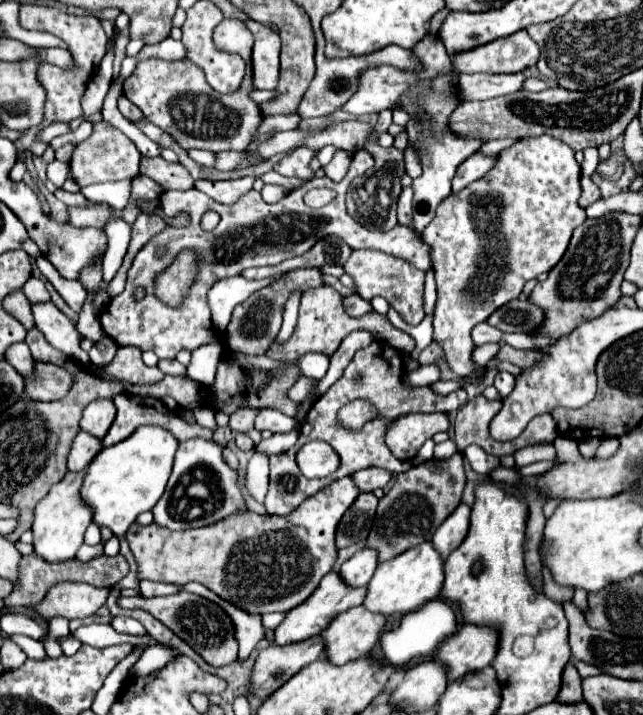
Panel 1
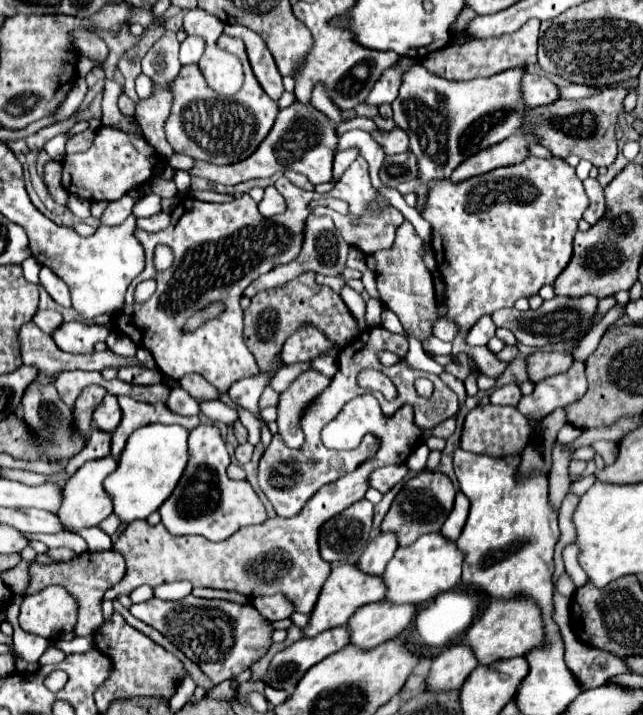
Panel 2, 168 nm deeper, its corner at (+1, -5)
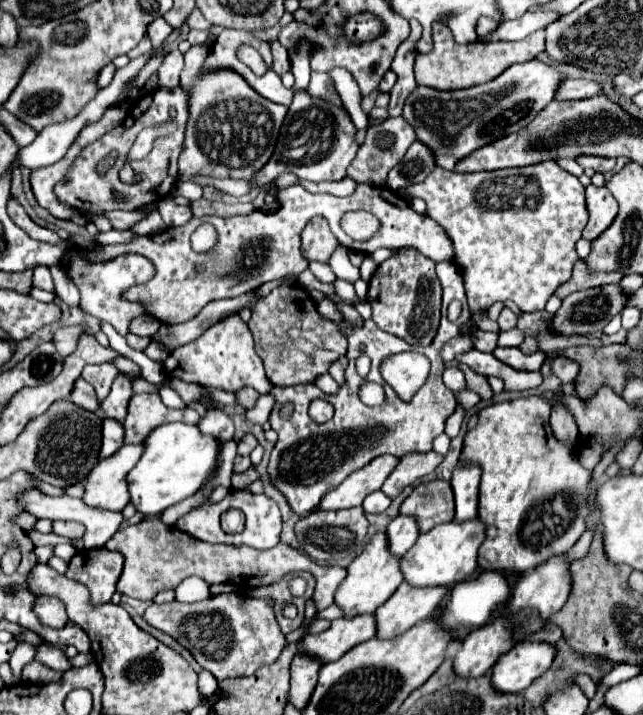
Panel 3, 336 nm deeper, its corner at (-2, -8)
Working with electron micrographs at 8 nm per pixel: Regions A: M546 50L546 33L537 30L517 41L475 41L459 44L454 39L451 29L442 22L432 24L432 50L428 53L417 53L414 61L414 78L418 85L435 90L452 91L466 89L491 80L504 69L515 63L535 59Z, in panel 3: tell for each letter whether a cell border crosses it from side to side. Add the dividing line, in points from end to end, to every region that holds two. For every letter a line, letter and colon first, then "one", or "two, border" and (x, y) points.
A: one

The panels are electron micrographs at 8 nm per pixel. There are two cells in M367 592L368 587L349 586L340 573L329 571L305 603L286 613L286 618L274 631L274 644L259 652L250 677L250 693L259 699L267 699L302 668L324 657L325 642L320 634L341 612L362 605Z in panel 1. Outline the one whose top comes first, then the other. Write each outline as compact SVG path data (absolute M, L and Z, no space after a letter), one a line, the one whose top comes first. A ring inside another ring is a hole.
M329 571L322 578L319 586L314 590L313 595L305 600L305 603L299 604L294 610L286 613L286 618L283 619L281 625L274 631L275 645L285 646L285 644L302 642L313 636L320 635L341 612L345 612L345 610L349 610L349 608L353 608L354 606L362 605L367 592L368 587L349 586L343 580L340 573Z
M321 635L285 646L270 645L256 658L250 677L250 693L267 699L302 668L324 657L324 652L325 642Z

